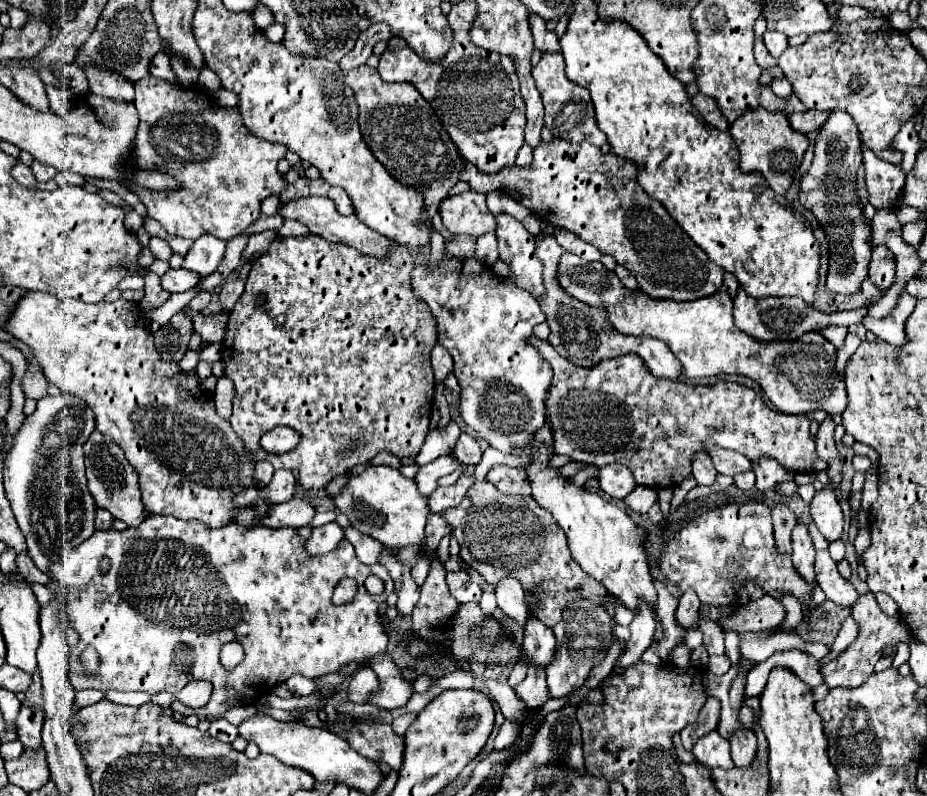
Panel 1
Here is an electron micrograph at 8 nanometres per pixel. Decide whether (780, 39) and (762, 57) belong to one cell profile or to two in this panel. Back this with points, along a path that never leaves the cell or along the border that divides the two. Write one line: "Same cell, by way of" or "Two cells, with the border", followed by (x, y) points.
Two cells, with the border (762, 38), (763, 42), (765, 43), (766, 49), (769, 51), (769, 54), (771, 54), (771, 56), (774, 56), (777, 60)

